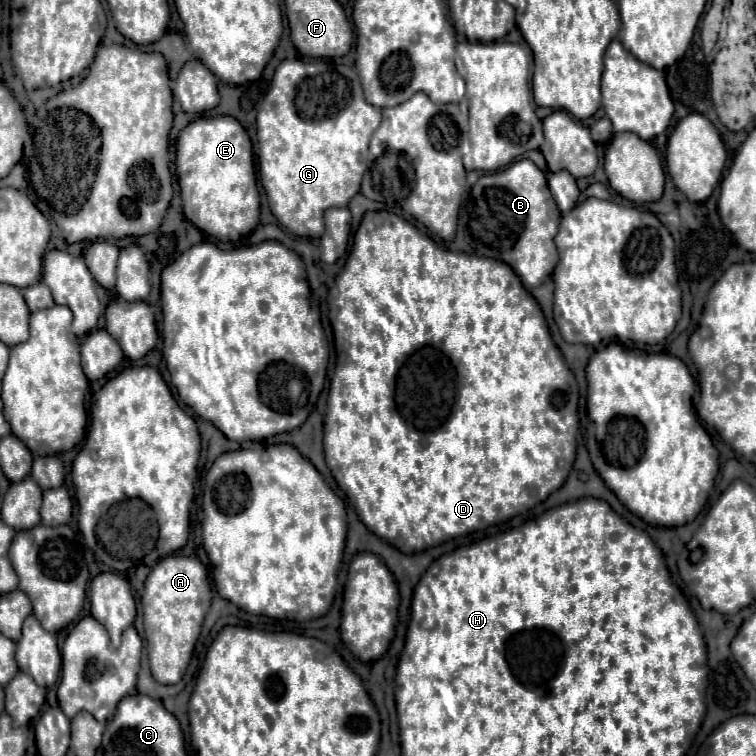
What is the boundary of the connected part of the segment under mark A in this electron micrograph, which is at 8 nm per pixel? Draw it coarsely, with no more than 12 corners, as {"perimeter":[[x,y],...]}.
{"perimeter":[[167,555],[141,605],[151,673],[179,683],[211,605],[197,557]]}

